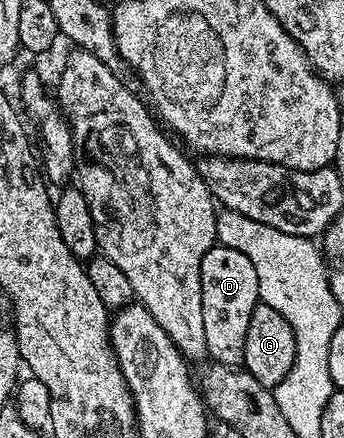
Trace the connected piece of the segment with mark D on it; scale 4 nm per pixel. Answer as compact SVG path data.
M214 246L202 258L202 323L206 329L208 356L215 363L240 366L244 363L246 330L250 314L261 303L254 265L238 249Z

